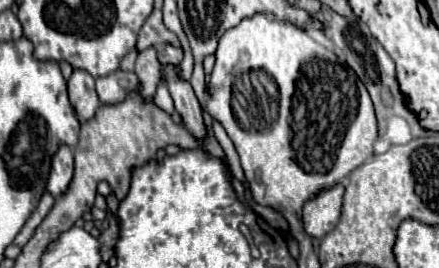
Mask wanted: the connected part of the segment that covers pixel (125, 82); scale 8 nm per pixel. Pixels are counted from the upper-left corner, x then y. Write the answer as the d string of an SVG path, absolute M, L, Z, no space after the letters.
M115 71L107 77L97 79L97 95L103 105L117 105L123 103L129 93L135 93L137 87L137 75L135 73L125 73L125 71Z

